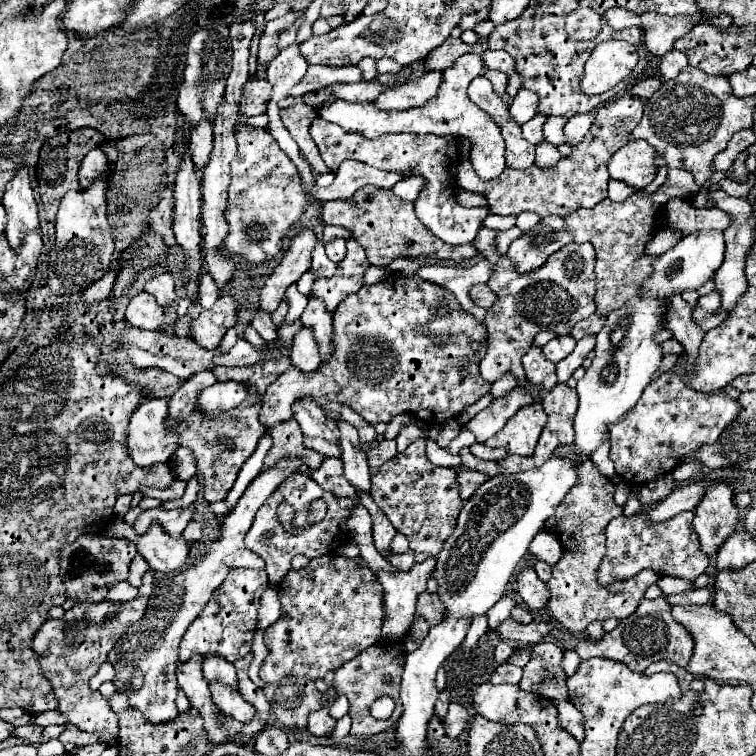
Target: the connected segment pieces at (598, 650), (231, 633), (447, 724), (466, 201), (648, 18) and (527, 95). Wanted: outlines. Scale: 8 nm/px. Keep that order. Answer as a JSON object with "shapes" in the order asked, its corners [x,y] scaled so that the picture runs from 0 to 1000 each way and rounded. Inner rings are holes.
{"shapes":[[[[872,788],[869,794],[851,791],[843,810],[835,812],[832,817],[821,820],[811,836],[800,839],[792,849],[769,847],[761,854],[761,862],[766,865],[769,873],[806,870],[806,873],[829,878],[837,889],[851,889],[858,878],[872,876],[872,873],[885,873],[898,881],[909,881],[914,873],[914,865],[917,865],[917,857],[919,857],[919,849],[911,841],[909,831],[890,820],[888,802],[880,796],[880,788]]],[[[311,751],[300,759],[298,770],[282,783],[279,794],[271,799],[271,807],[258,817],[258,823],[245,836],[237,854],[237,878],[250,873],[255,862],[263,865],[290,865],[303,876],[311,876],[332,862],[335,836],[340,831],[340,807],[343,791],[353,778],[353,757],[351,754],[329,754]]],[[[599,929],[599,931],[594,934],[594,942],[591,942],[589,952],[586,952],[586,963],[589,963],[591,974],[597,974],[597,976],[607,976],[610,968],[615,966],[618,955],[620,955],[620,944],[618,944],[618,939],[615,939],[610,931]]],[[[604,251],[604,267],[610,267],[610,272],[618,272],[618,275],[628,275],[628,272],[644,275],[644,267],[639,267],[636,257],[623,257],[618,251]]],[[[869,16],[845,19],[840,24],[840,34],[845,32],[851,40],[851,56],[856,66],[866,74],[877,74],[880,69],[890,66],[896,50],[906,48],[919,32],[925,21],[874,21]]],[[[689,116],[684,122],[676,143],[673,143],[673,151],[684,164],[694,164],[708,153],[708,140],[710,138],[713,138],[713,127],[705,119]]]]}

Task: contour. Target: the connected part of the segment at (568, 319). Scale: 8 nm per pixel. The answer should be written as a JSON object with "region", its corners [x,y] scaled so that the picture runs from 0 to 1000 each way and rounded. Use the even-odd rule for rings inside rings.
{"region":[[[636,299],[626,317],[634,336],[647,341],[652,349],[652,362],[644,378],[660,392],[642,418],[647,463],[634,481],[634,489],[644,505],[660,503],[673,489],[692,503],[694,492],[689,474],[697,468],[713,439],[731,437],[734,442],[753,442],[766,423],[787,413],[787,328],[782,323],[750,323],[729,336],[716,354],[687,362],[681,357],[681,347],[673,347],[671,339],[660,339],[655,331],[655,310],[655,304]]]}

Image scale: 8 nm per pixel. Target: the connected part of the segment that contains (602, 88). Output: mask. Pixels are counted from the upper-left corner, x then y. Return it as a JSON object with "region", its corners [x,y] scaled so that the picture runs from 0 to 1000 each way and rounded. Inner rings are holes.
{"region":[[[806,53],[792,58],[779,82],[774,85],[774,101],[769,116],[774,124],[798,124],[816,108],[827,106],[843,85],[843,63],[824,53]]]}

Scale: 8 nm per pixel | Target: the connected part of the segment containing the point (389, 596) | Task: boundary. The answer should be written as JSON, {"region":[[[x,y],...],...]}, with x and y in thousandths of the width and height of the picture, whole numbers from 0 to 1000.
{"region":[[[575,738],[549,746],[541,757],[501,757],[499,765],[509,780],[512,817],[507,823],[507,844],[528,847],[538,839],[549,819],[550,794],[565,778],[565,767],[575,754]]]}

